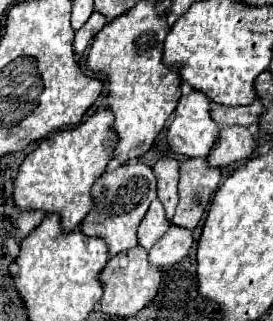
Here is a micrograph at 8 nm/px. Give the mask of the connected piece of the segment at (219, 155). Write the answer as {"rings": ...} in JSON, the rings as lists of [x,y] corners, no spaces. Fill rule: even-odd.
{"rings":[[[226,127],[220,131],[218,143],[214,143],[206,161],[210,167],[228,167],[236,161],[248,159],[252,149],[254,139],[246,127]]]}

